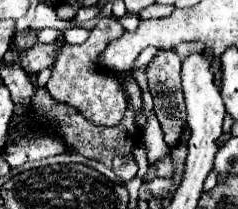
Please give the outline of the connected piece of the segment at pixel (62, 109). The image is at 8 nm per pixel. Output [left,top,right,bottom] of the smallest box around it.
[32,72,142,182]

